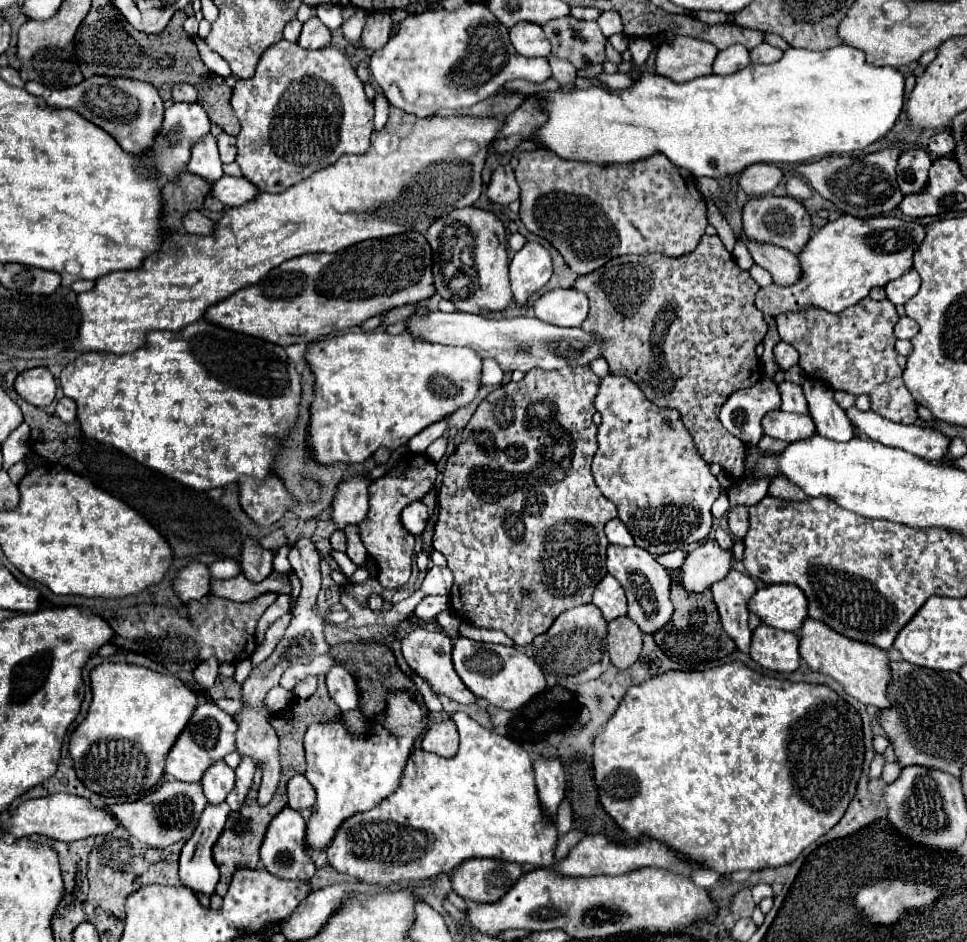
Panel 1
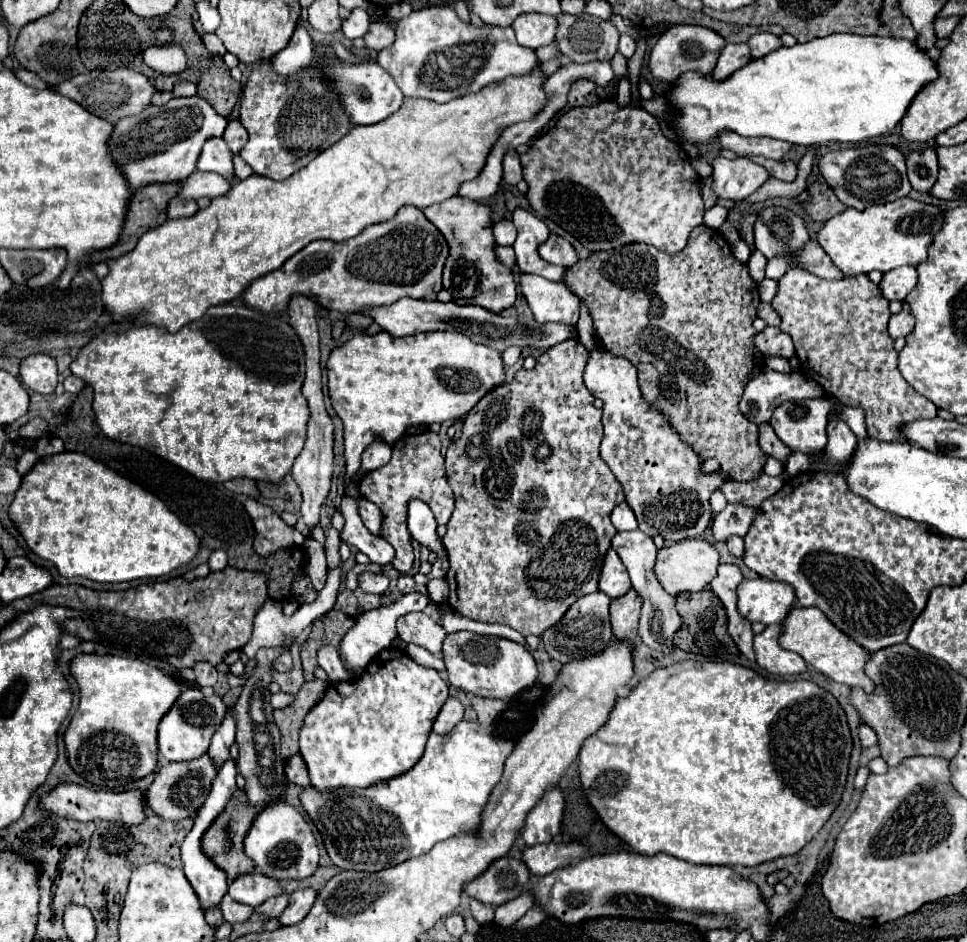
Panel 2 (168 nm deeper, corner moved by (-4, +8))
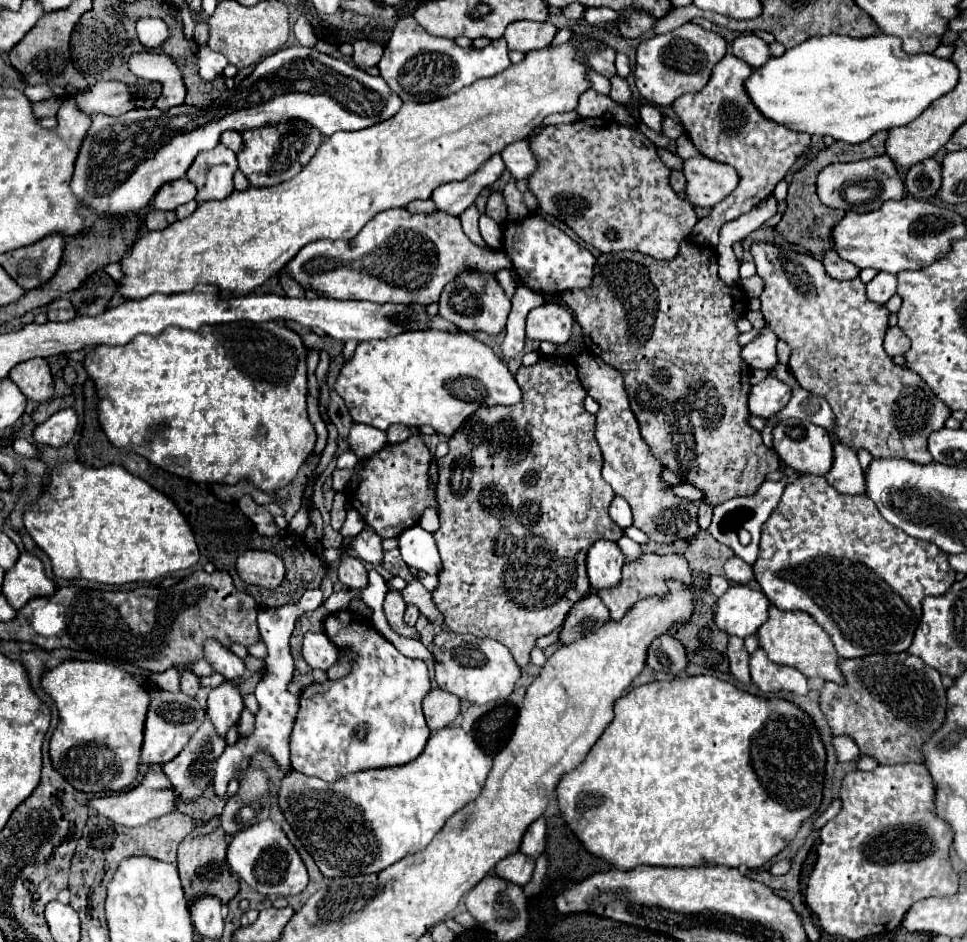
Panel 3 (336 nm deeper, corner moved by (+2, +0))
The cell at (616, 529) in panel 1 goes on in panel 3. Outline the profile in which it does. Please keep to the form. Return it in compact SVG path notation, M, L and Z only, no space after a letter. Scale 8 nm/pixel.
M619 495L613 497L613 503L611 503L611 507L609 507L609 515L611 515L611 519L613 519L621 529L625 529L625 527L631 525L631 507L629 507L629 503L627 503L623 497L619 497Z

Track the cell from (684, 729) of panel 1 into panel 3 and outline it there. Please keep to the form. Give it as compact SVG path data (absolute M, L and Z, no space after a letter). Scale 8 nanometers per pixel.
M711 675L683 677L673 681L653 681L641 687L631 689L627 695L615 701L615 719L603 731L603 737L587 753L585 761L563 775L557 785L557 803L561 817L581 845L595 857L615 865L621 871L629 871L637 865L663 865L663 867L699 867L699 865L725 865L739 867L747 865L749 869L761 867L779 851L783 851L789 841L799 831L801 823L813 815L821 805L823 777L825 777L825 749L819 739L817 729L813 727L807 713L785 699L761 699L747 691L737 689L735 685L721 681Z

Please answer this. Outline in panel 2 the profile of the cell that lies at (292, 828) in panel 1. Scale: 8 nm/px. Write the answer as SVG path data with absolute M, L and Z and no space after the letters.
M277 801L259 813L245 837L245 853L255 861L261 873L273 879L305 879L315 873L319 861L319 849L311 827L303 819L303 815L285 801Z

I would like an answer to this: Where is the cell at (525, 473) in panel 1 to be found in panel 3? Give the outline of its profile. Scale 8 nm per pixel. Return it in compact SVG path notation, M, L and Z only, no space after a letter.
M541 357L535 365L531 367L521 367L515 375L523 399L517 405L511 407L481 407L473 417L469 417L457 433L449 439L449 453L441 459L439 463L439 485L437 485L437 505L439 505L439 521L441 527L433 533L439 553L441 553L441 571L437 575L437 587L431 591L435 607L443 615L443 627L453 631L453 633L471 633L475 637L489 637L499 643L503 643L511 655L515 657L519 667L527 667L531 663L531 649L535 647L535 641L543 635L549 635L553 629L557 629L563 619L567 617L569 609L573 603L589 591L589 579L587 579L587 569L585 569L585 553L587 549L597 541L597 539L609 539L609 541L619 541L623 535L623 529L609 517L609 505L615 497L613 489L603 481L601 477L601 467L603 467L603 457L601 449L595 439L595 415L587 413L583 407L583 401L587 397L579 377L577 377L577 367L569 357Z

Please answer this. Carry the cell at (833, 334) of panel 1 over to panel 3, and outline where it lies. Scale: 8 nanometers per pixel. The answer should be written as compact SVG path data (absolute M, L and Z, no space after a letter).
M753 243L751 253L755 257L757 275L763 277L761 313L779 339L787 341L791 347L789 369L799 381L799 385L815 395L827 399L835 415L835 431L839 443L851 447L853 451L867 449L875 459L909 459L913 463L931 463L933 457L927 449L929 433L943 429L951 409L921 381L913 375L911 369L895 365L893 359L883 349L883 337L887 331L889 309L867 299L863 281L837 281L825 273L821 261L789 251L779 249L769 243Z

